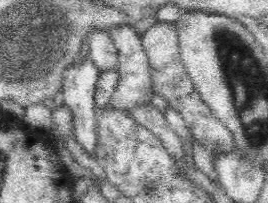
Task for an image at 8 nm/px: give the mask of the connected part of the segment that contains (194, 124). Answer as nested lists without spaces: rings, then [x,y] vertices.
[[[158,21],[142,35],[142,48],[151,68],[154,93],[165,98],[169,106],[179,113],[190,134],[195,136],[206,150],[211,143],[221,143],[223,146],[235,148],[228,130],[214,114],[209,112],[207,103],[203,102],[200,93],[195,89],[194,83],[181,61],[178,41],[178,28],[175,23],[171,22]]]

